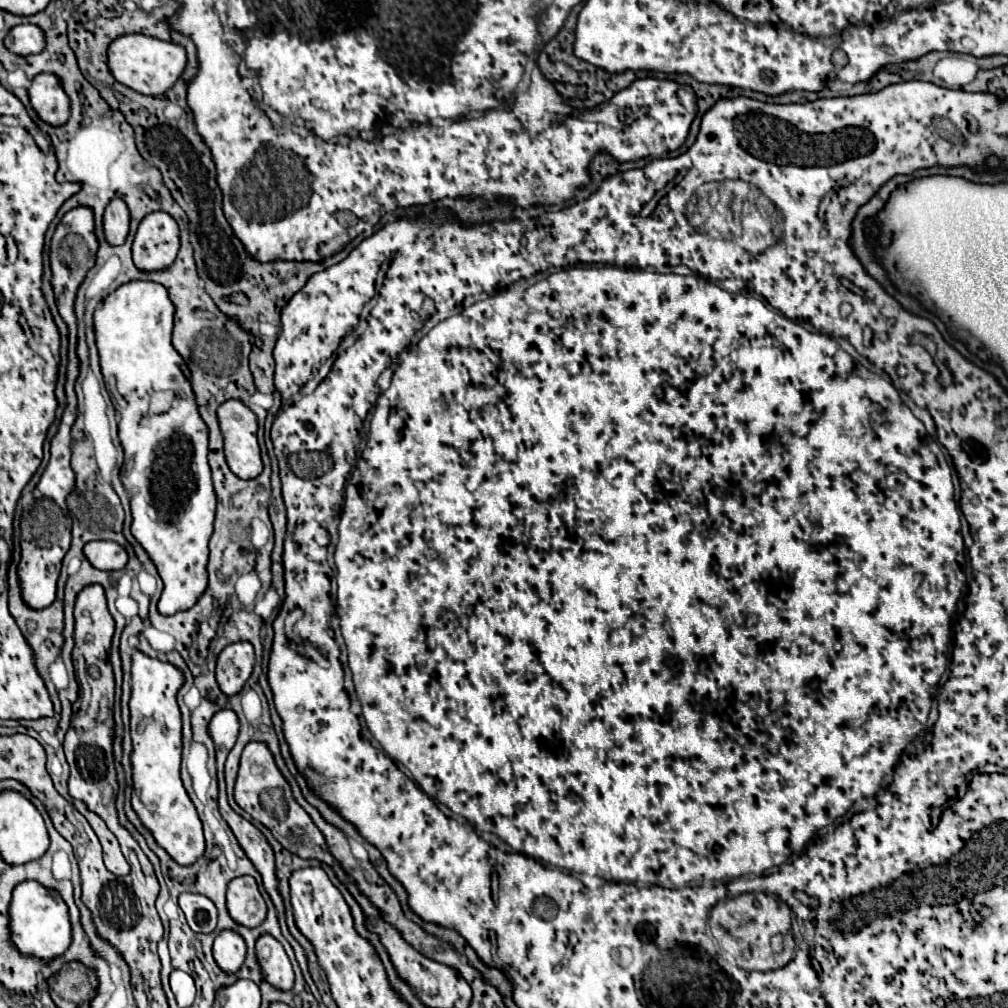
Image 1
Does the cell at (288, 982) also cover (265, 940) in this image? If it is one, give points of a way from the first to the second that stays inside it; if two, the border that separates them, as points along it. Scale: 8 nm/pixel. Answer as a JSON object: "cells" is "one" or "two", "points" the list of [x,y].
{"cells":"one","points":[[276,948]]}

